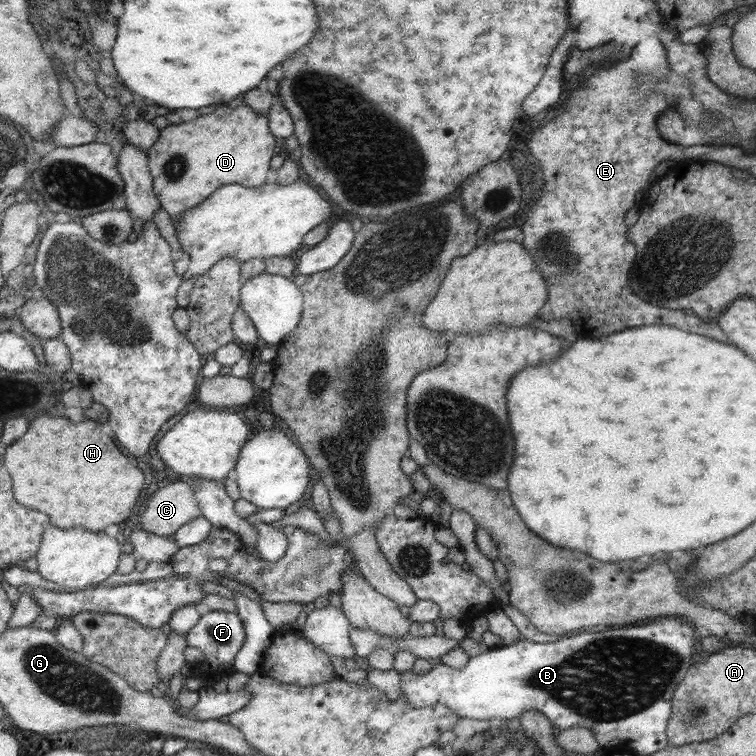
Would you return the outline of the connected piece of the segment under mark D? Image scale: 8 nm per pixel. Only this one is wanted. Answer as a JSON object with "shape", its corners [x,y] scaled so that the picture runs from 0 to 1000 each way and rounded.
{"shape":[[[324,135],[311,143],[288,140],[280,151],[262,153],[254,161],[228,167],[228,159],[212,172],[212,181],[193,201],[197,210],[200,233],[204,235],[204,250],[210,261],[213,274],[225,283],[230,292],[251,275],[259,275],[278,258],[300,243],[319,243],[328,249],[349,246],[352,230],[357,225],[357,214],[364,205],[365,180],[357,171],[356,155],[344,152]]]}

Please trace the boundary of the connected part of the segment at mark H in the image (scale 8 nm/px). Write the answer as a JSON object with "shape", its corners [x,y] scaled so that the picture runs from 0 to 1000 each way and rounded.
{"shape":[[[70,546],[52,552],[42,558],[34,579],[24,582],[16,593],[7,597],[9,618],[20,638],[21,659],[26,667],[38,672],[53,672],[53,677],[63,677],[69,683],[71,696],[77,698],[98,698],[98,696],[120,701],[138,702],[147,694],[164,692],[175,680],[175,672],[183,664],[183,656],[190,646],[190,627],[183,616],[177,616],[151,587],[146,571],[140,566],[127,569],[131,561],[119,554],[95,560],[89,552],[75,552]]]}

